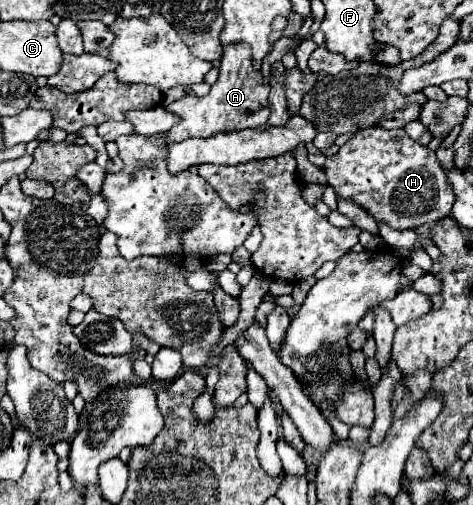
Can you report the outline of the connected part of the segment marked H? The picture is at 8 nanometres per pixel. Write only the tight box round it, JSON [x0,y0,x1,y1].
[325,127,453,229]

